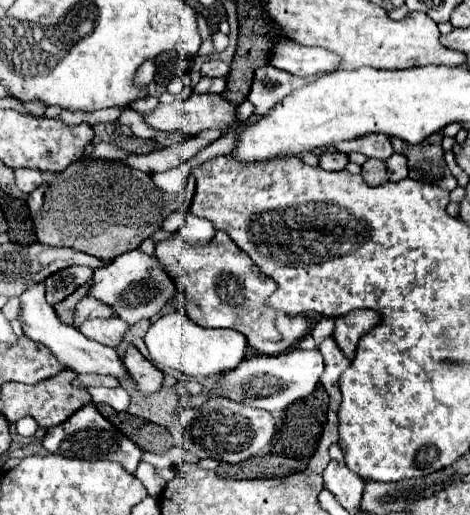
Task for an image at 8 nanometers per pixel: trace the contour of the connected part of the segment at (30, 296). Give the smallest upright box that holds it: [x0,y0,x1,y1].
[20,282,130,380]

